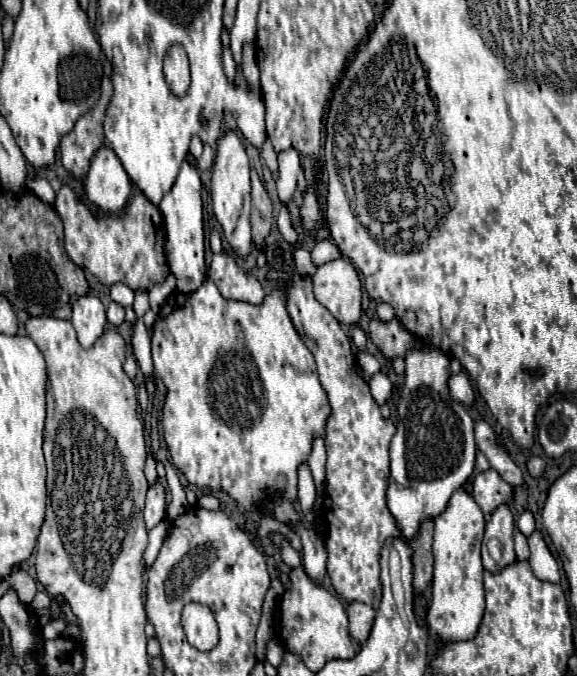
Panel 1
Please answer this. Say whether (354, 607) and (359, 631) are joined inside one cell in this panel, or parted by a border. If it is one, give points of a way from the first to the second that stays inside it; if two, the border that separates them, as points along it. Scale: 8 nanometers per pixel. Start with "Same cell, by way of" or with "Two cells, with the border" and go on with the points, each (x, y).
Same cell, by way of (356, 619)

